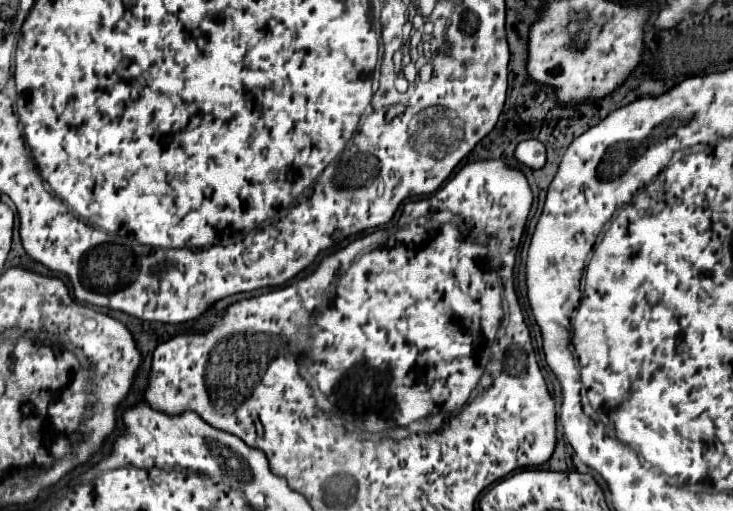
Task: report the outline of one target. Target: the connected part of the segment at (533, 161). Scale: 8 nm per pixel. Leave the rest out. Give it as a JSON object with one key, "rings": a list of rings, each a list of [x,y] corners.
{"rings":[[[524,140],[516,146],[516,152],[514,152],[516,160],[532,170],[538,170],[546,164],[546,150],[542,146],[542,142],[538,140]]]}

